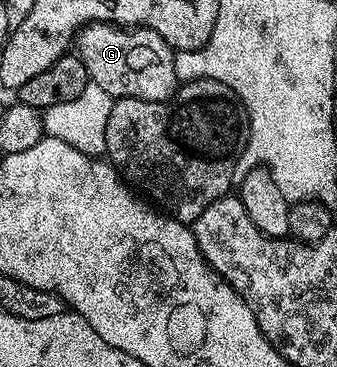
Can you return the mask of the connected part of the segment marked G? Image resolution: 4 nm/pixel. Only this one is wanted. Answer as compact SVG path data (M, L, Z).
M90 22L75 37L75 52L87 66L90 81L98 83L114 98L135 98L159 102L176 93L175 52L169 43L150 28L127 28L108 22Z

